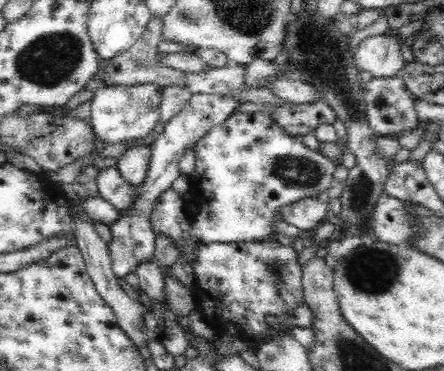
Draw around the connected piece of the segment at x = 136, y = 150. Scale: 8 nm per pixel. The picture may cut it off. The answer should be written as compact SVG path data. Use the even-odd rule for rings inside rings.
M137 145L127 149L117 162L117 171L129 185L137 187L147 176L151 147Z

